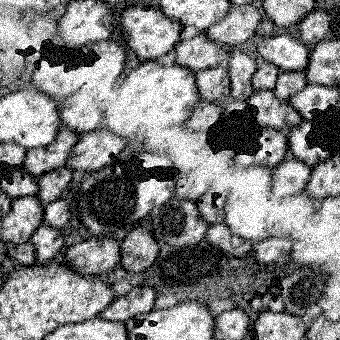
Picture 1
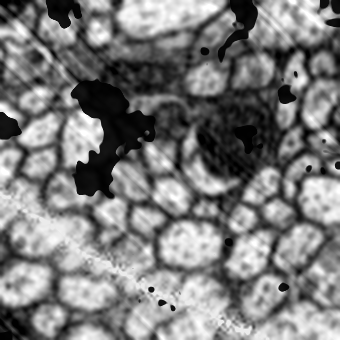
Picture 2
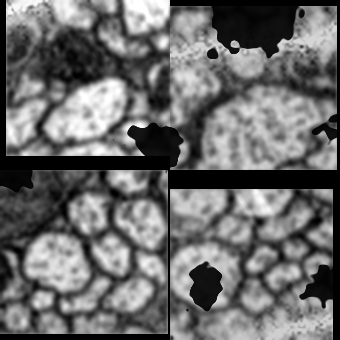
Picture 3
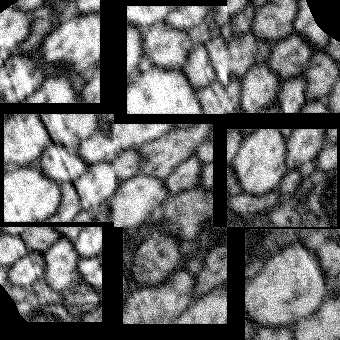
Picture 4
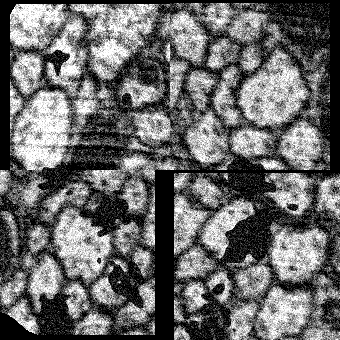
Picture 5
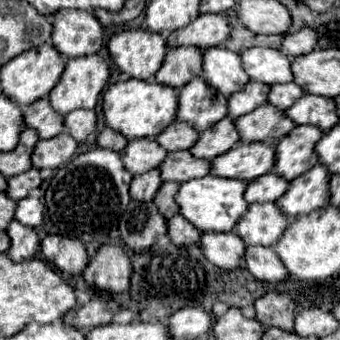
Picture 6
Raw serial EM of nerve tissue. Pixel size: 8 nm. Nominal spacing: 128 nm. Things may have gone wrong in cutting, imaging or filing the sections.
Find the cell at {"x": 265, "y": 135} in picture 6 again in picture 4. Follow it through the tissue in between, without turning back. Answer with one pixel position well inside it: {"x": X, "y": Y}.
{"x": 239, "y": 54}

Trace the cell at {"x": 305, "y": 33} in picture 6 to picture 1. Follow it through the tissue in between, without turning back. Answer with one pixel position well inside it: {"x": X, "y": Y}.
{"x": 316, "y": 27}

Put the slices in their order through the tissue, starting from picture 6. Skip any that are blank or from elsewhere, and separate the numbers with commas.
6, 2, 1, 4, 5, 3

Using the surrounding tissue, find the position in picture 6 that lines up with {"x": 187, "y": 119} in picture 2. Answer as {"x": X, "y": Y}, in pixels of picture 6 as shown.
{"x": 129, "y": 216}

